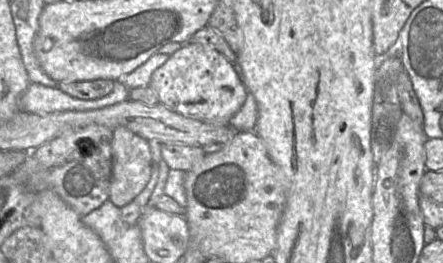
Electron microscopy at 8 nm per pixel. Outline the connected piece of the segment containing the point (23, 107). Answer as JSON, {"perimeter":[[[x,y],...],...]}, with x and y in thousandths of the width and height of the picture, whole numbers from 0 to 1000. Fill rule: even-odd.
{"perimeter":[[[262,308],[246,361],[214,380],[185,380],[144,354],[131,331],[68,312],[43,376],[43,418],[84,437],[142,422],[219,418],[289,380],[291,350],[293,338],[275,308]]]}

